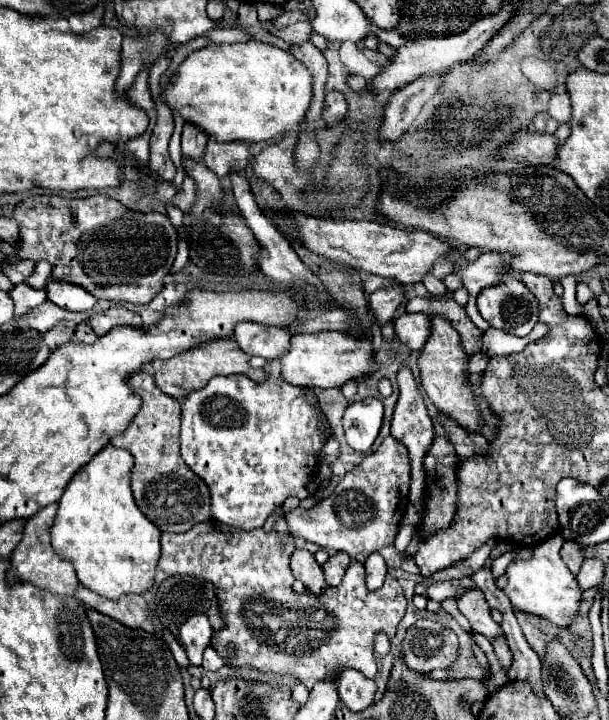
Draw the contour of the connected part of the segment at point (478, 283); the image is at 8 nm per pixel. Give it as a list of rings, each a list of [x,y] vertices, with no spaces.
[[[480,253],[480,257],[478,257],[476,261],[472,261],[472,263],[464,265],[464,267],[460,267],[460,269],[456,271],[456,275],[462,279],[462,285],[468,289],[470,299],[474,299],[474,297],[484,289],[484,287],[488,287],[488,285],[496,283],[496,279],[500,279],[500,275],[506,271],[506,267],[504,267],[506,259],[508,259],[508,255],[498,255],[498,253]]]

